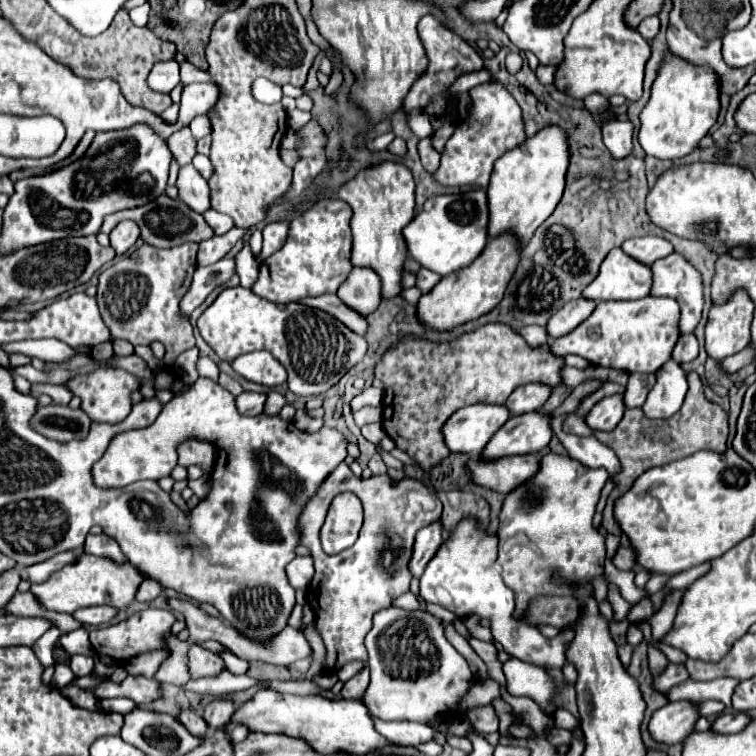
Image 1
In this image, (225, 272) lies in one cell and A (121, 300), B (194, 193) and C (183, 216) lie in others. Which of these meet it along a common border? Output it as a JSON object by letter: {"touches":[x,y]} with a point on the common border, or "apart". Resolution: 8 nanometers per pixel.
{"A":{"touches":[185,294]},"B":"apart","C":"apart"}

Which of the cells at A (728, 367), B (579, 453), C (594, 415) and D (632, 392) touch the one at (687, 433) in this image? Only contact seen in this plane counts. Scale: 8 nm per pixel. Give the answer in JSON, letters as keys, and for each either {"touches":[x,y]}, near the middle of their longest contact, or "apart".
{"A":"apart","B":{"touches":[613,451]},"C":{"touches":[613,428]},"D":{"touches":[633,408]}}

